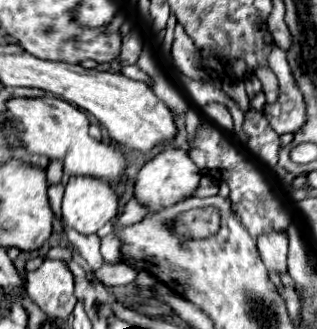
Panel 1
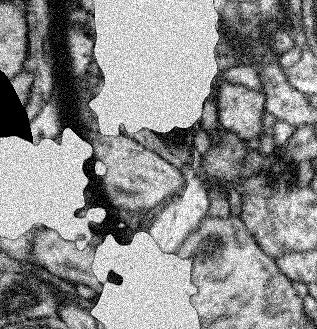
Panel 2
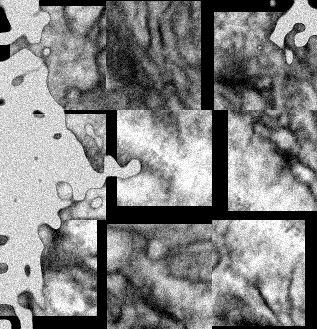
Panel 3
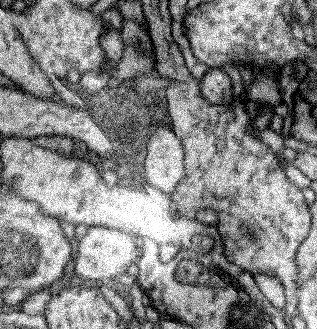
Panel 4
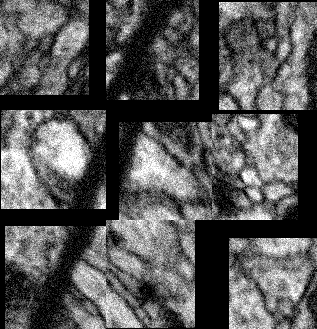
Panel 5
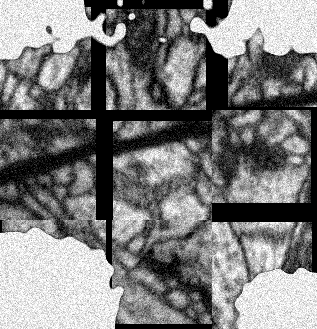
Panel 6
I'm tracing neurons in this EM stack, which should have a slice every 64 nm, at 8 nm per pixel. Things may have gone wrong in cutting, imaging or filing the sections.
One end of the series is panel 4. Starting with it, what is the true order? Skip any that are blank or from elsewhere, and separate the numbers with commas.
4, 3, 1, 2, 6, 5

